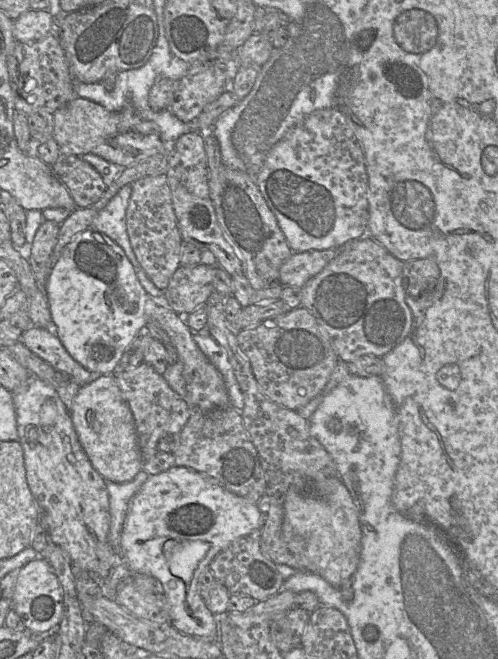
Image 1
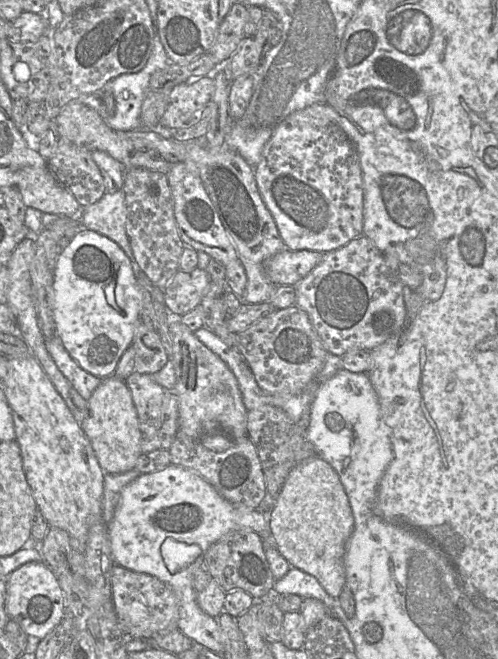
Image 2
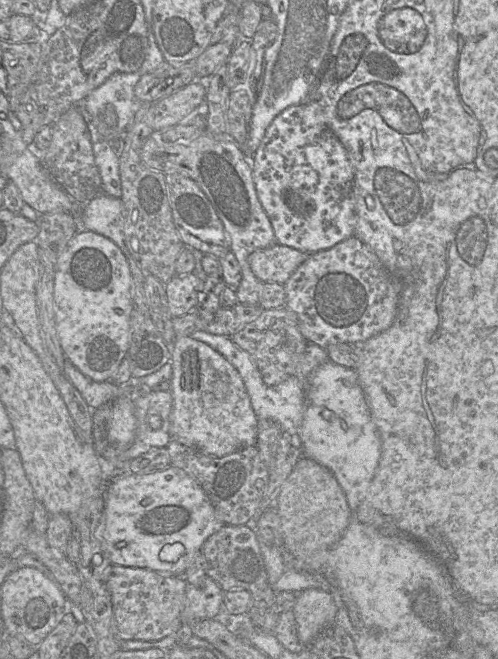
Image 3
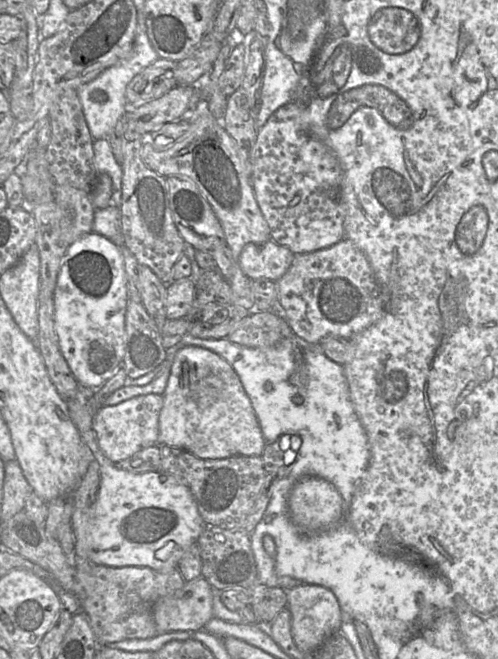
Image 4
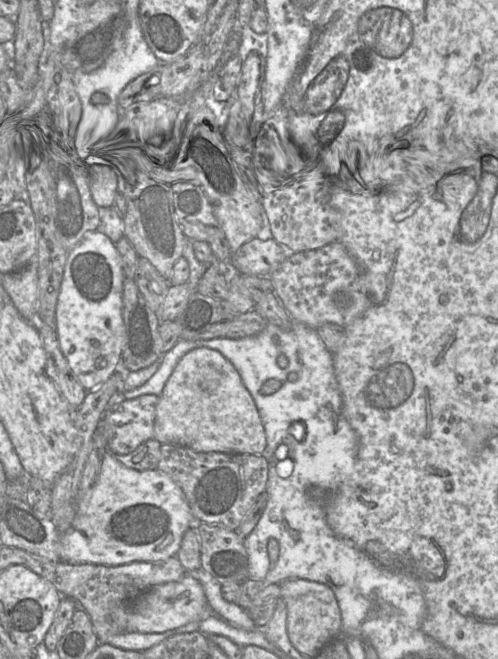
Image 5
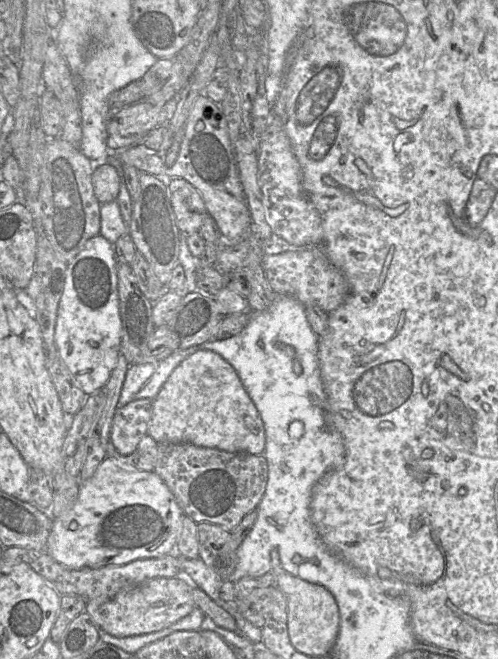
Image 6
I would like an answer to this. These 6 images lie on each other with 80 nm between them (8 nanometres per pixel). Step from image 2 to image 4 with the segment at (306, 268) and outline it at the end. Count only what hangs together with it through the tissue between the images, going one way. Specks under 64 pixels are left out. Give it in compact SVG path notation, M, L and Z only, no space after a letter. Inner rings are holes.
M272 239L262 243L248 243L239 255L239 265L251 280L277 281L292 263L294 253Z

